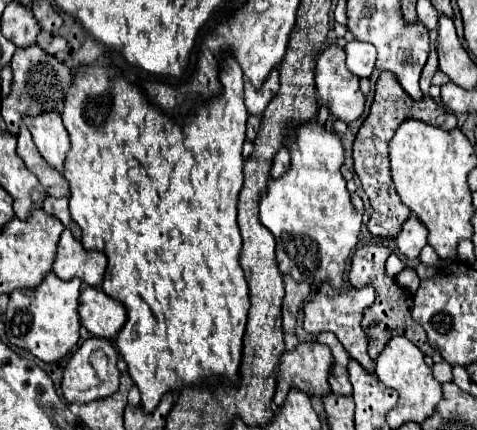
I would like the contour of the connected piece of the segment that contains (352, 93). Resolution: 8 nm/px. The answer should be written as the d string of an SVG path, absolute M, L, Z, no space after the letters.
M336 44L318 56L316 90L320 102L328 108L328 112L334 118L350 124L364 112L364 94L360 92L358 78L348 72L344 58L344 50Z

